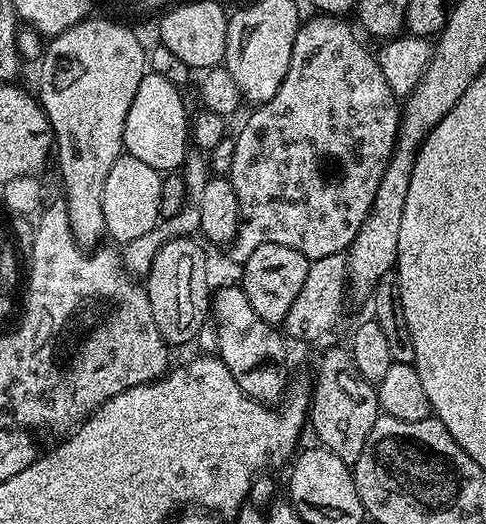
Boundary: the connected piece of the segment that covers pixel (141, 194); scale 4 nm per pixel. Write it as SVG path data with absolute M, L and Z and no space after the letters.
M123 153L116 164L112 164L112 172L108 172L108 180L104 184L104 224L105 233L111 234L115 243L135 240L159 225L162 180L163 175L159 171L148 168L144 160L136 160L136 156L131 154Z

